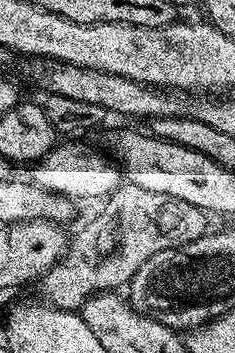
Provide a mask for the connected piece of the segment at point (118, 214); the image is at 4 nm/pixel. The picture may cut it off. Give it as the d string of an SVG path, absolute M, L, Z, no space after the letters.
M130 183L121 184L102 205L103 210L92 221L70 234L63 258L38 282L37 288L55 309L79 311L93 295L122 290L122 285L130 286L133 275L157 251L182 249L201 239L209 229L208 214L201 207Z

